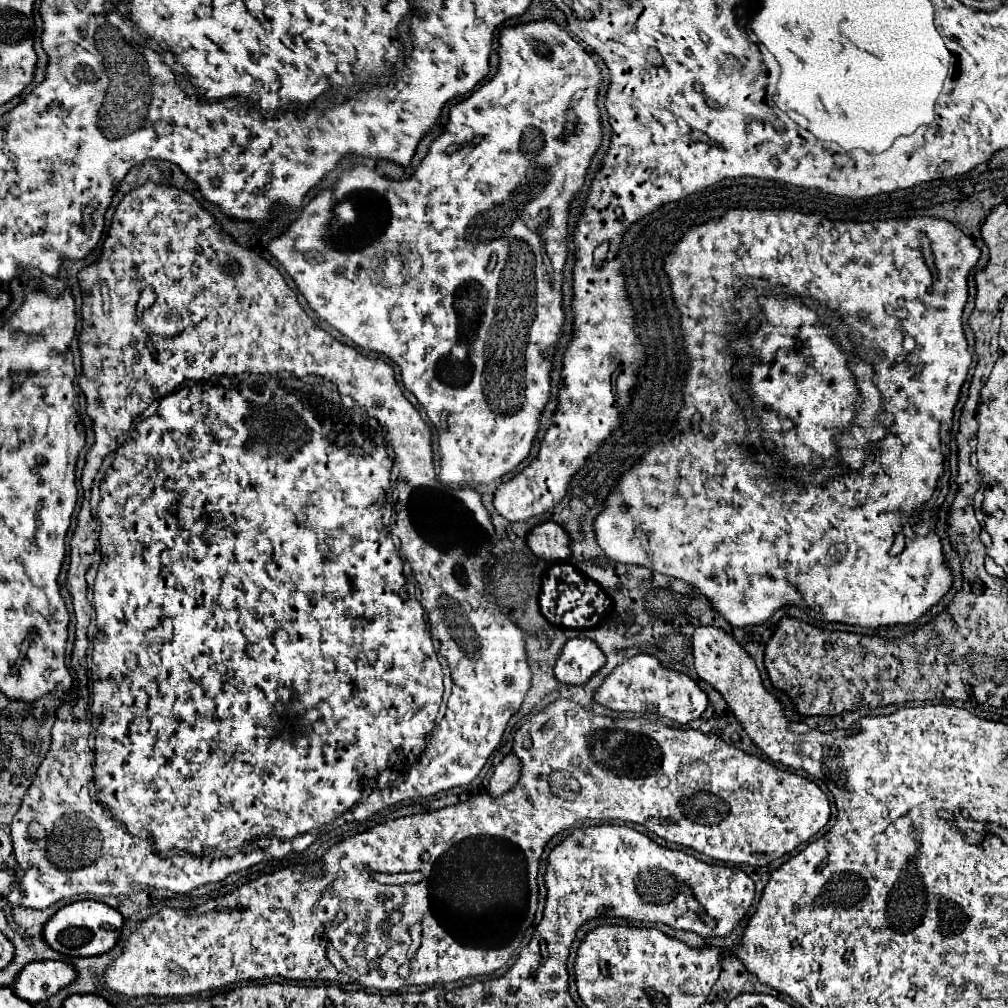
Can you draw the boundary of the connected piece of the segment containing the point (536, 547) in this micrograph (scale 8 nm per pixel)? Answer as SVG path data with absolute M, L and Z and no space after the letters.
M544 522L528 534L530 550L548 562L568 560L572 556L570 550L570 534L556 522Z

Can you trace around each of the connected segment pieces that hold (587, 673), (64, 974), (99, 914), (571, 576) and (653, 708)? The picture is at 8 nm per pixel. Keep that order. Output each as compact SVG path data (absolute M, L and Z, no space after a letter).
M572 638L564 644L554 674L562 684L586 684L606 664L604 652L592 640Z
M42 960L24 966L18 974L12 990L26 1002L42 1002L58 994L62 988L70 986L76 980L76 970L72 964L62 960Z
M84 900L84 902L74 902L60 908L44 926L44 938L48 938L48 944L60 954L98 956L98 954L110 952L116 946L122 934L122 928L124 928L124 916L116 908L94 900Z
M570 562L552 564L544 574L540 608L548 622L564 628L584 628L584 620L600 620L600 586L586 574L580 574Z
M640 654L620 664L604 680L594 698L598 700L598 704L616 712L632 712L638 716L642 716L644 712L654 712L664 718L670 718L676 724L698 720L708 708L708 694L700 690L690 676L662 666L662 662L650 654Z

